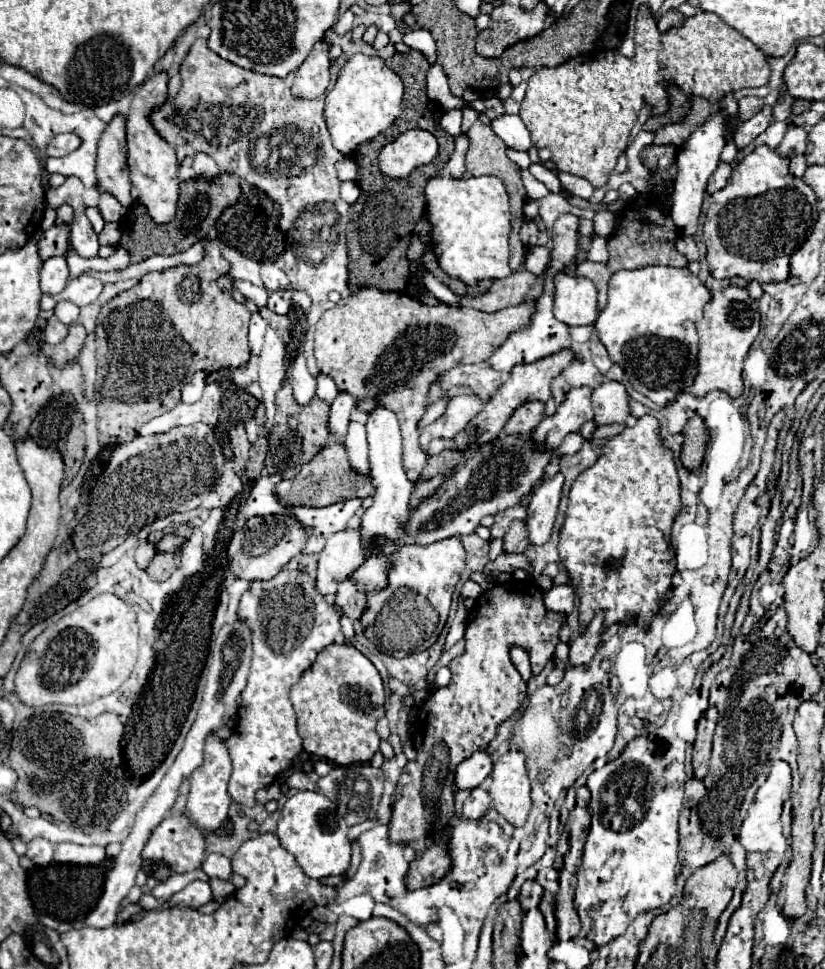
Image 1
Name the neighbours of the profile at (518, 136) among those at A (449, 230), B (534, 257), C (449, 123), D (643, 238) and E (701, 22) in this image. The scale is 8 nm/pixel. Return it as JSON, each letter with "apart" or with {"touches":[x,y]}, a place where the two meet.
{"A":"apart","B":"apart","C":"apart","D":"apart","E":{"touches":[527,128]}}

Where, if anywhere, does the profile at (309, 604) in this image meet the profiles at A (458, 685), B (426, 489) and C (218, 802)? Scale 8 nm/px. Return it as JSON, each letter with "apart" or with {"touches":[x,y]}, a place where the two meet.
{"A":"apart","B":"apart","C":{"touches":[232,771]}}

